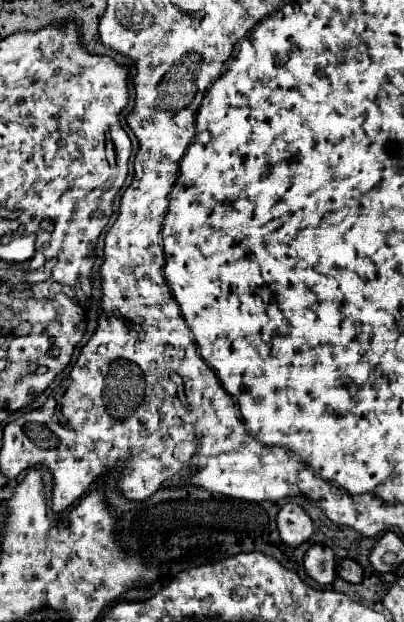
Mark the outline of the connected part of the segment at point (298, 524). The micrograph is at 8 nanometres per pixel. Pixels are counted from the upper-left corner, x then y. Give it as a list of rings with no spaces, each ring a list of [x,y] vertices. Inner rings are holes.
[[[285,503],[277,515],[277,529],[285,545],[299,547],[311,537],[313,521],[297,503]]]

